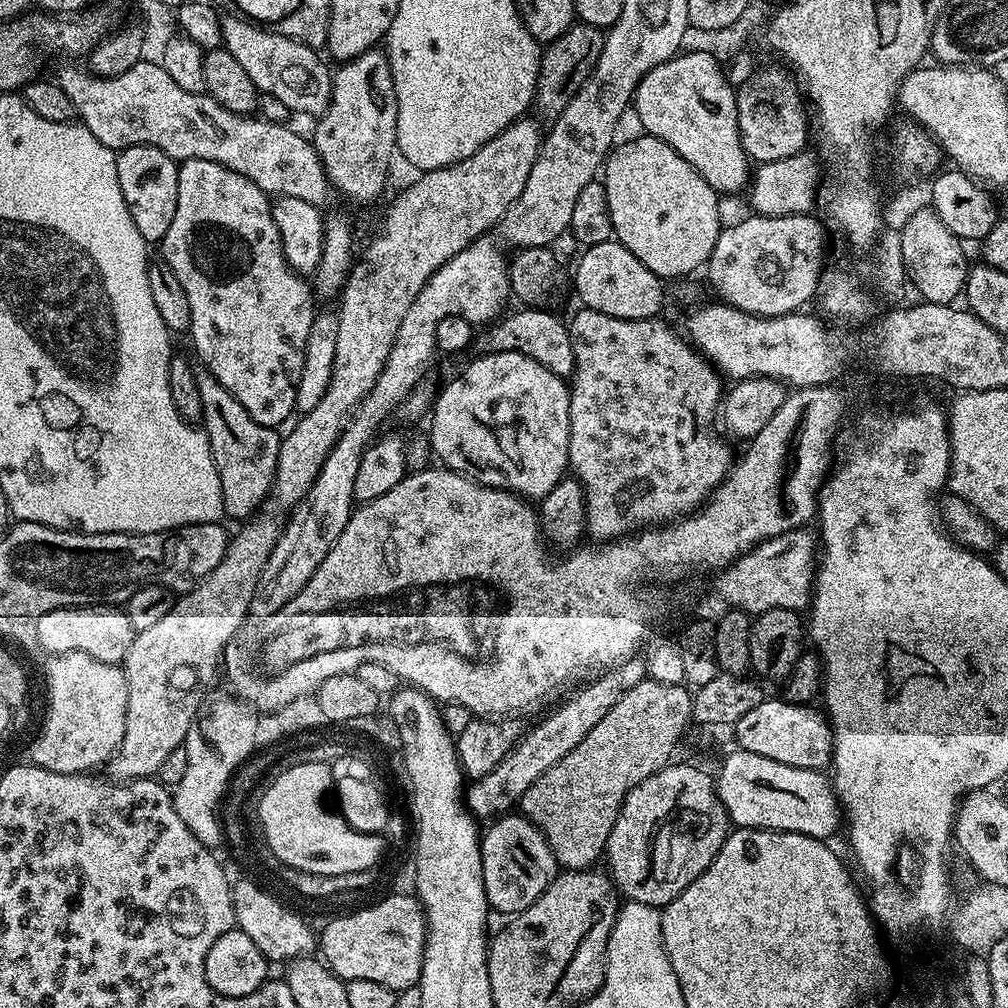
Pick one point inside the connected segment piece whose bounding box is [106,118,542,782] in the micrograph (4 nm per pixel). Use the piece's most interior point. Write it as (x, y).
(169, 666)

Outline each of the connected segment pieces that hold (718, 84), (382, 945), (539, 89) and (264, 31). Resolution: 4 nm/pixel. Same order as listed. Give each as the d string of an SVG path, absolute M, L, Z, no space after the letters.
M705 50L681 51L671 60L654 66L640 80L634 97L634 112L645 133L666 142L718 194L736 192L750 180L750 161L738 130L736 88L728 85L721 61Z
M388 894L377 900L380 900L377 904L360 908L349 916L336 916L324 929L319 929L318 952L328 969L345 982L370 978L370 982L382 982L390 991L403 994L420 983L428 929L424 908L412 894Z
M583 22L573 23L558 39L551 41L541 53L539 78L533 96L534 110L546 120L560 116L569 105L570 98L577 93L589 74L593 72L602 54L605 33L603 29Z
M225 15L221 19L222 44L234 54L242 70L250 74L250 82L254 82L257 93L279 98L292 114L301 112L316 118L325 112L332 97L333 73L320 61L321 53L247 18L232 16Z

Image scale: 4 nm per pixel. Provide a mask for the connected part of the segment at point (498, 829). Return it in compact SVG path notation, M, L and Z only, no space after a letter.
M505 814L489 824L492 825L488 829L485 827L480 837L482 882L488 907L493 913L519 914L556 880L558 865L554 850L546 842L540 827L523 814Z

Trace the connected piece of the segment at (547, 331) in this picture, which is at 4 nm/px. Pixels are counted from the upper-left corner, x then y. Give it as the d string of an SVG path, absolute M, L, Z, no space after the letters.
M524 306L519 310L521 312L516 312L513 316L505 315L492 326L494 327L492 331L486 333L481 340L479 337L478 344L484 347L481 349L526 354L526 358L534 358L534 362L546 366L546 370L550 370L555 376L571 377L576 371L576 359L574 346L570 342L568 324L560 321L554 313L547 312L549 309L544 306Z

